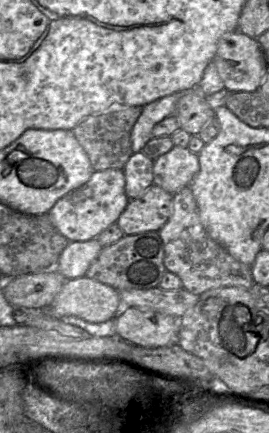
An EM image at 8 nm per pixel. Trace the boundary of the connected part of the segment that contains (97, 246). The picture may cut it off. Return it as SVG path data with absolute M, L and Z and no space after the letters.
M95 238L88 241L70 242L53 269L66 279L84 277L102 248L102 244Z

